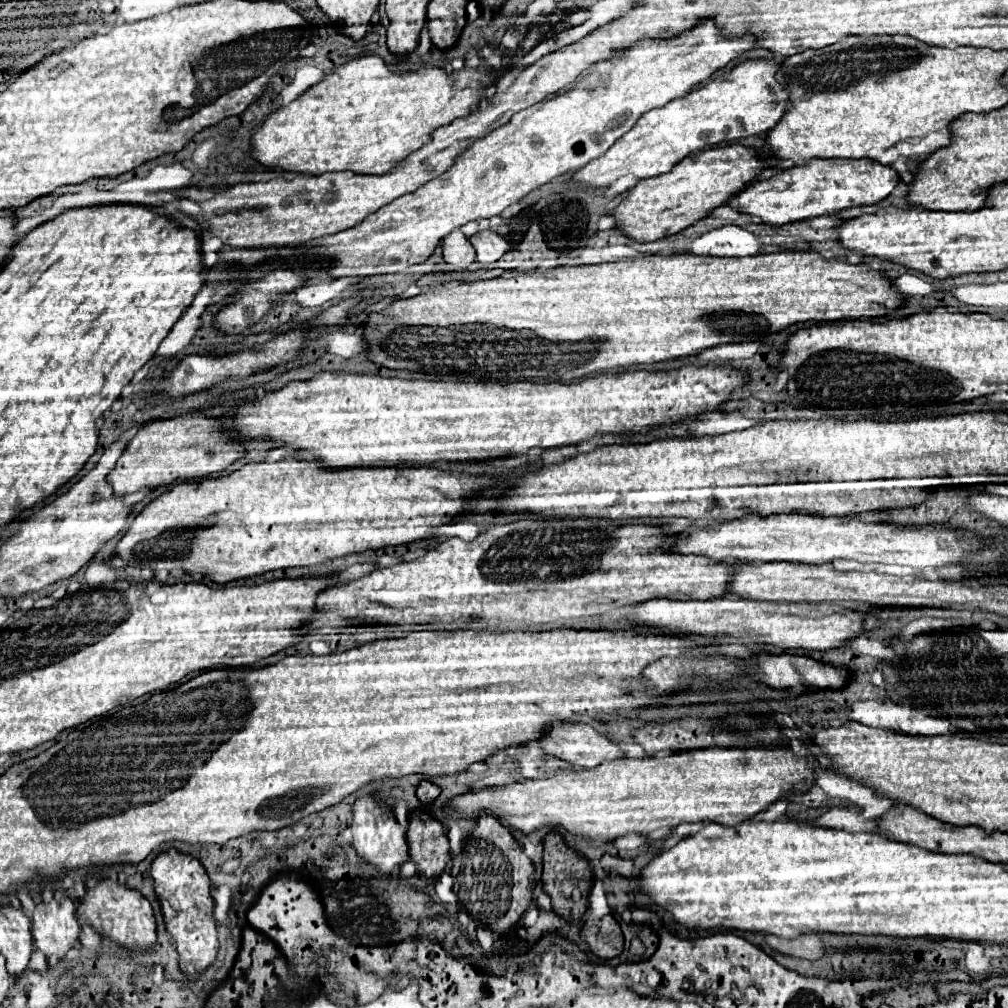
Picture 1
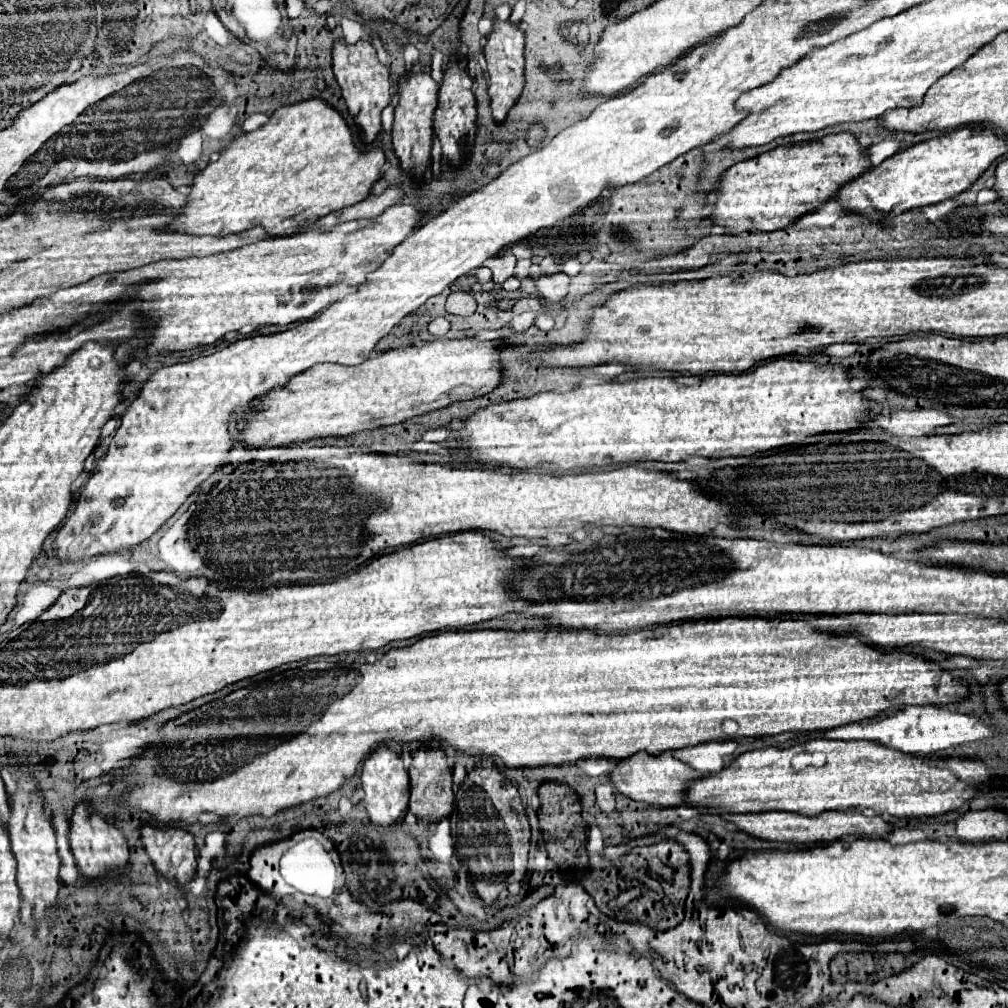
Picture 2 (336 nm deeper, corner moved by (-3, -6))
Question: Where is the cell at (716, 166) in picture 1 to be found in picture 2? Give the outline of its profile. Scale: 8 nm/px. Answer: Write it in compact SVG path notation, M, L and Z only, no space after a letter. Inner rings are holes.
M837 133L837 135L825 135L817 141L803 141L793 145L781 145L775 147L755 159L741 161L733 165L729 171L725 171L721 185L719 185L719 199L715 203L715 225L729 229L731 233L743 233L743 231L779 231L793 225L799 217L813 213L823 203L837 197L839 189L857 179L857 175L869 171L873 167L869 163L869 157L865 155L865 147L859 145L857 137L851 133Z

